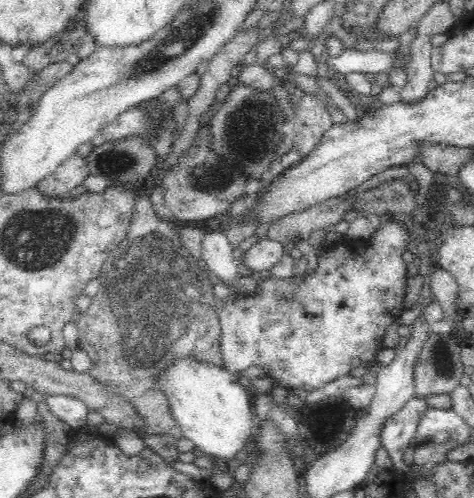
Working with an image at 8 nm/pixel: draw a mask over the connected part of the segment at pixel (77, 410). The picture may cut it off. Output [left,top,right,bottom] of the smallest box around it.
[43,394,88,428]

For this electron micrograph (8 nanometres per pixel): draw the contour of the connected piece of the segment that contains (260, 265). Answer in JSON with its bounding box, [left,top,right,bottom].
[241,239,284,272]

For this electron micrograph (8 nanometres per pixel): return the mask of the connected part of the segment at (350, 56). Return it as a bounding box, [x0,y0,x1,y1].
[328,49,394,76]

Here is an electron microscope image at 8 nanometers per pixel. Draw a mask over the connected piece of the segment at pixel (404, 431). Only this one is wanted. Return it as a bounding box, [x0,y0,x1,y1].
[378,396,429,474]

